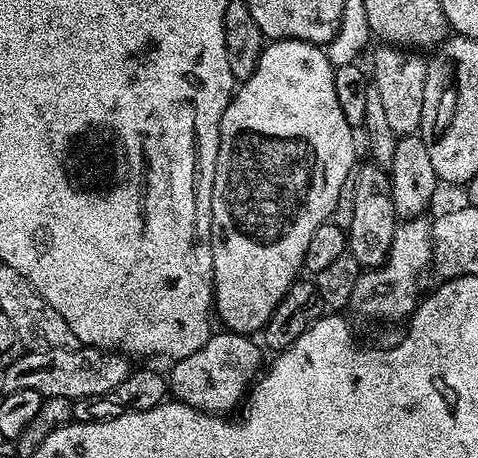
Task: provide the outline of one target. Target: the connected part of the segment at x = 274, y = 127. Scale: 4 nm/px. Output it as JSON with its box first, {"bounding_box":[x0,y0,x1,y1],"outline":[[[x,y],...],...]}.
{"bounding_box":[211,38,356,336],"outline":[[[296,38],[268,41],[264,45],[261,60],[253,76],[249,76],[249,80],[245,80],[236,89],[230,104],[221,116],[219,125],[219,151],[211,193],[211,251],[215,273],[213,306],[217,311],[217,318],[227,325],[224,327],[228,331],[248,336],[262,331],[291,283],[300,277],[305,260],[305,248],[309,248],[309,239],[312,238],[313,232],[317,232],[317,228],[321,228],[323,222],[330,219],[333,208],[337,204],[337,196],[341,196],[341,184],[345,184],[345,176],[349,176],[349,172],[356,169],[355,138],[351,134],[354,134],[353,128],[345,120],[345,112],[341,112],[341,104],[337,104],[337,88],[333,88],[333,67],[327,59],[326,49],[314,42],[302,42]]]}

